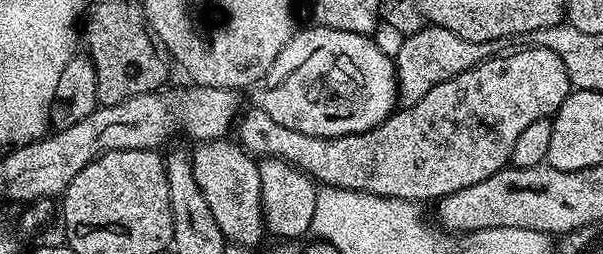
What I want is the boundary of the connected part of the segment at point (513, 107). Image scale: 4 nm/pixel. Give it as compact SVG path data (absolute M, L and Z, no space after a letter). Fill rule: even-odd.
M532 46L524 47L519 49L518 52L511 53L510 56L505 56L506 54L492 56L490 60L484 60L479 66L475 66L471 70L463 70L463 74L459 74L447 82L439 82L439 86L435 86L435 90L429 91L420 102L415 102L415 106L394 111L393 115L388 116L383 123L366 132L356 132L346 136L308 136L307 134L299 134L299 130L287 130L287 126L279 126L279 122L275 122L275 118L271 118L271 114L264 112L260 106L253 106L253 108L246 107L240 113L235 124L235 133L237 132L235 140L250 156L285 160L288 164L292 164L293 167L304 172L310 180L327 188L346 188L347 190L366 192L376 196L390 196L391 198L403 198L404 200L418 202L426 202L425 200L436 202L442 196L455 194L455 190L475 186L475 182L483 182L483 178L491 178L491 174L495 174L501 168L506 167L513 159L515 138L519 138L519 134L523 134L523 130L527 130L527 126L531 126L531 122L552 117L553 113L557 112L559 106L563 106L563 102L568 98L571 85L567 78L567 66L563 66L563 58L559 58L559 54L555 54L555 50L534 48Z

